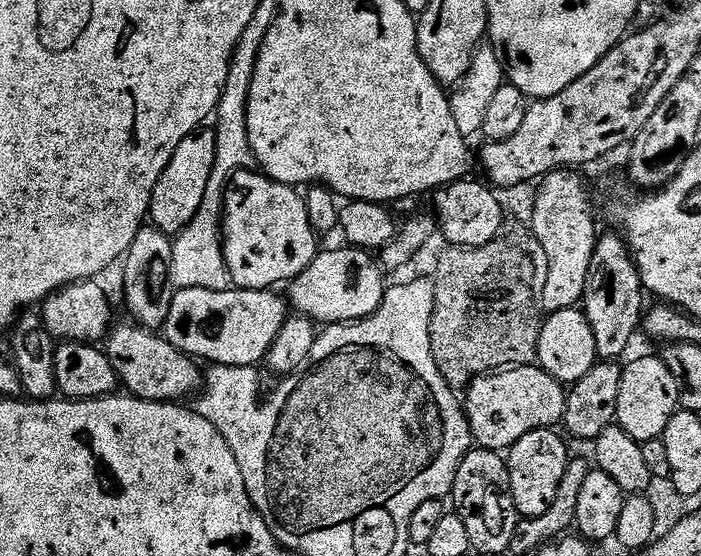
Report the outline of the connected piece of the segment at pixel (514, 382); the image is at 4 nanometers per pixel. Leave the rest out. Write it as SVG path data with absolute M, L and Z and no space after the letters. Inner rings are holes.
M538 366L510 368L473 380L463 393L462 407L475 447L488 448L491 452L503 453L514 447L518 438L539 428L556 426L556 423L564 416L564 392L566 392L565 387L559 381L547 376Z

